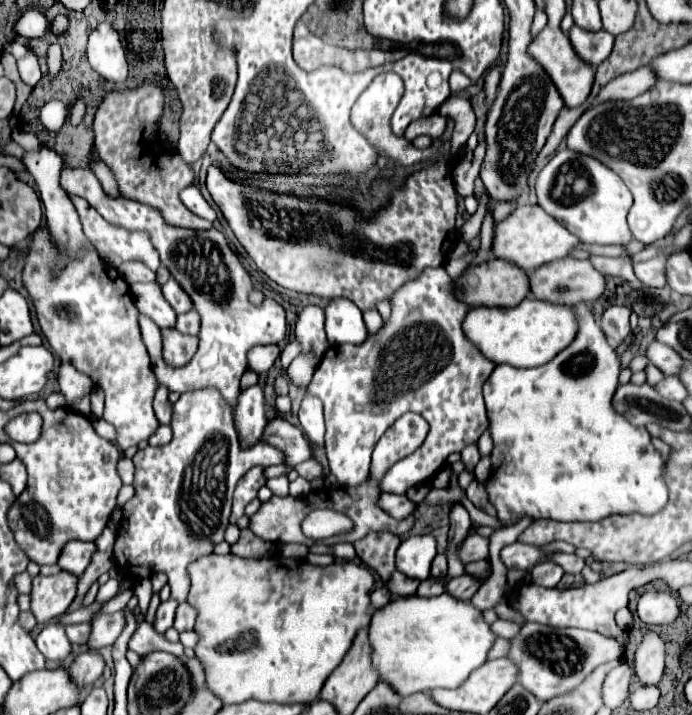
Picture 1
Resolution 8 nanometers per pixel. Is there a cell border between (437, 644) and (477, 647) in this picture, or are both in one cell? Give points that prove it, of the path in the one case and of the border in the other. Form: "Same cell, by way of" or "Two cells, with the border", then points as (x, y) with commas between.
Same cell, by way of (457, 646)

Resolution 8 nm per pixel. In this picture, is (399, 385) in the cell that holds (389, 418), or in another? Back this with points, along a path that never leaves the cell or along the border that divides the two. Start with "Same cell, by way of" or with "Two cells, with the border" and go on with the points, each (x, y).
Same cell, by way of (398, 402)

